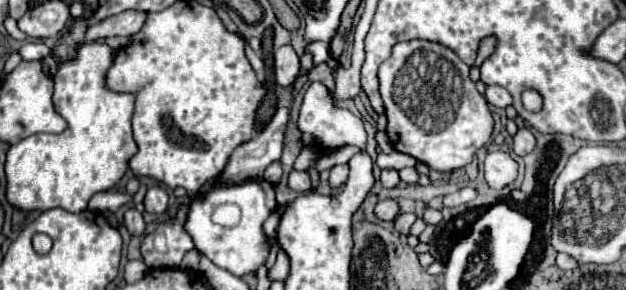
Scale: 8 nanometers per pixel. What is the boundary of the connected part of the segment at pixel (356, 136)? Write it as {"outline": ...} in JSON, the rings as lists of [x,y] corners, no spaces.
{"outline":[[[313,82],[305,92],[301,112],[299,112],[299,128],[301,128],[301,132],[311,132],[317,136],[317,144],[319,144],[321,152],[341,148],[341,146],[359,146],[361,150],[365,150],[367,138],[365,138],[363,120],[357,118],[355,114],[351,114],[349,110],[333,106],[327,88],[321,82]]]}

